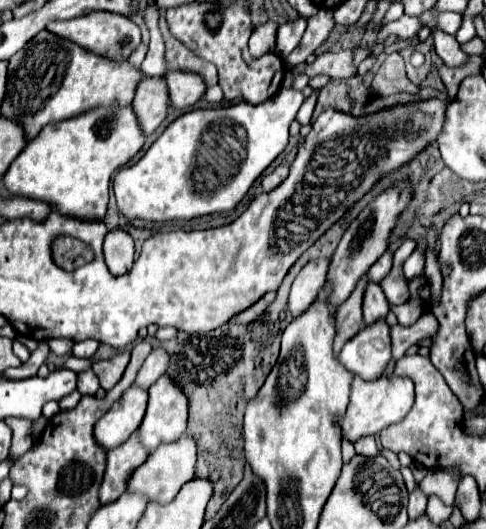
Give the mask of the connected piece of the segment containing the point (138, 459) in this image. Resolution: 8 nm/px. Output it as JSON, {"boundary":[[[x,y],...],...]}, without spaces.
{"boundary":[[[133,433],[123,445],[107,453],[107,469],[103,475],[101,489],[99,489],[101,505],[113,503],[115,499],[121,497],[121,493],[125,491],[127,477],[131,475],[131,471],[143,465],[145,459],[147,459],[147,453],[139,443],[137,433]]]}

